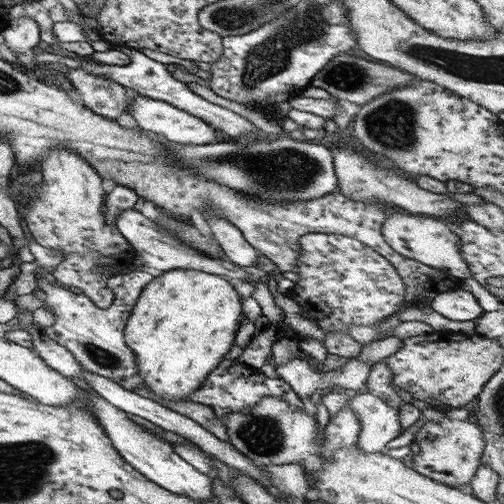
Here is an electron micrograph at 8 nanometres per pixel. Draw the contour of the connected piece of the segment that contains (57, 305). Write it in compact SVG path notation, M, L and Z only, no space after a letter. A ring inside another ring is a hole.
M43 269L36 270L35 280L35 298L43 300L43 306L51 310L53 315L53 324L41 328L47 338L66 348L81 368L104 376L130 391L143 387L141 377L136 371L133 353L123 342L122 332L139 293L153 280L151 274L131 271L109 277L106 287L113 293L113 300L107 308L97 308L83 293L75 294L70 288L63 289L52 283Z

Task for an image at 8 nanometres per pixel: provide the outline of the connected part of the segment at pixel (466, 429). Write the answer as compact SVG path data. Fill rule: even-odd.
M445 409L443 413L439 422L426 420L415 432L414 442L419 447L419 453L410 454L403 460L403 463L413 472L429 480L456 488L459 484L471 482L475 470L480 465L484 444L483 436L481 436L481 427L473 422L473 418L450 420L445 415Z

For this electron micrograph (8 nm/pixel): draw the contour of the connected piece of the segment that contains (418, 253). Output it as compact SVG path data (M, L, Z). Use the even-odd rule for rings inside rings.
M389 212L381 223L383 241L405 258L411 258L431 268L443 269L456 279L469 278L470 274L461 256L459 238L447 221L426 215L395 214Z

